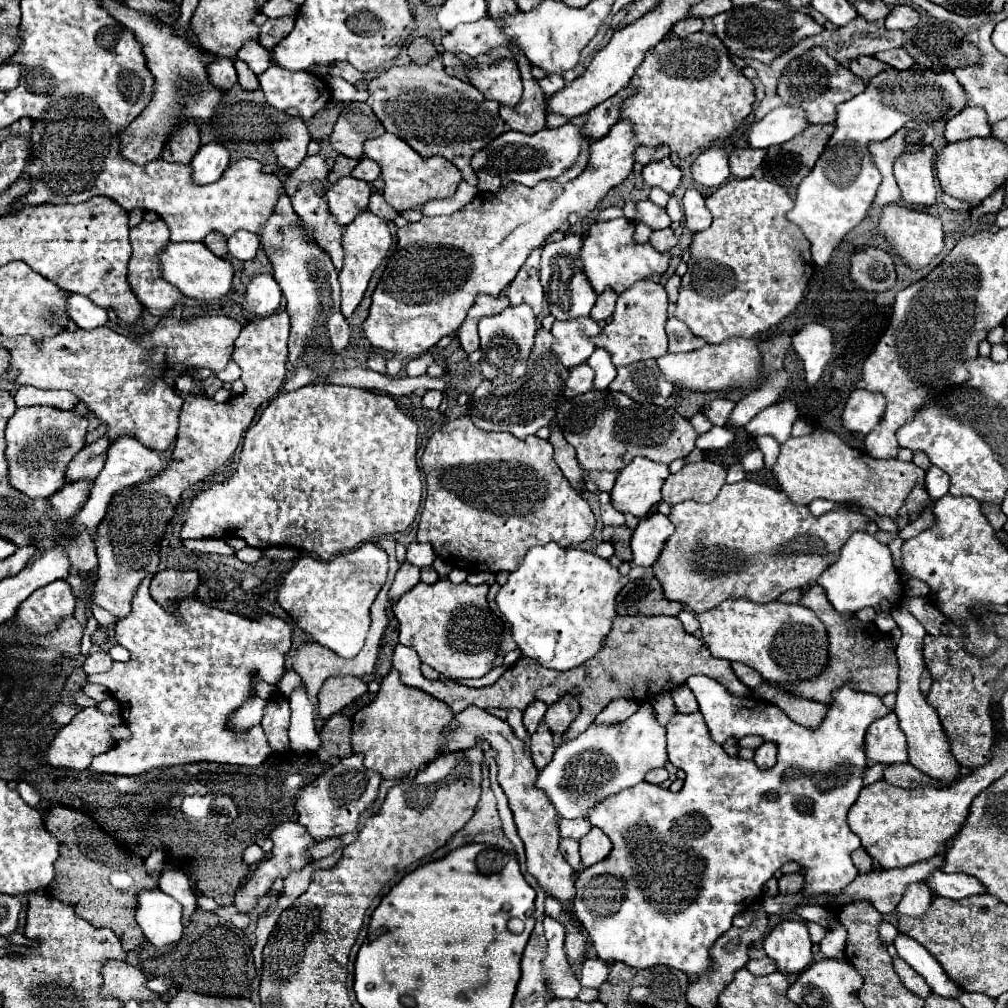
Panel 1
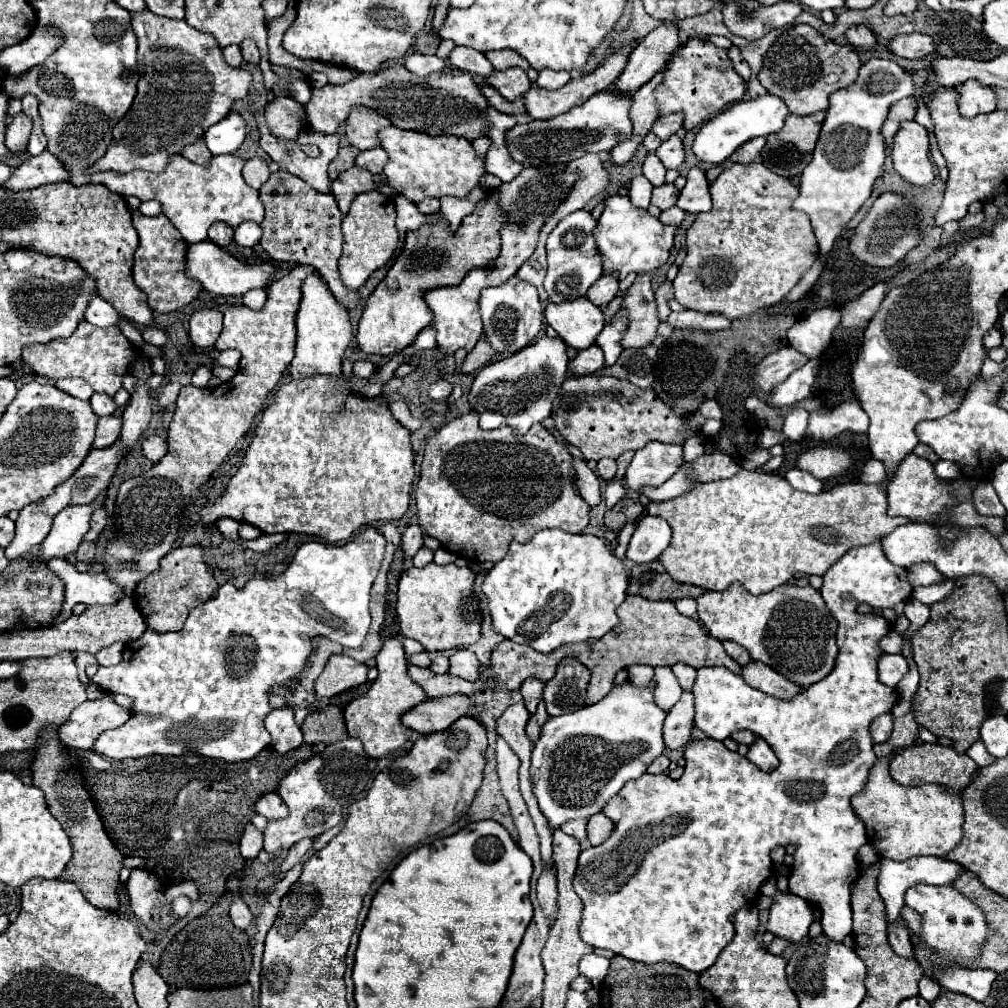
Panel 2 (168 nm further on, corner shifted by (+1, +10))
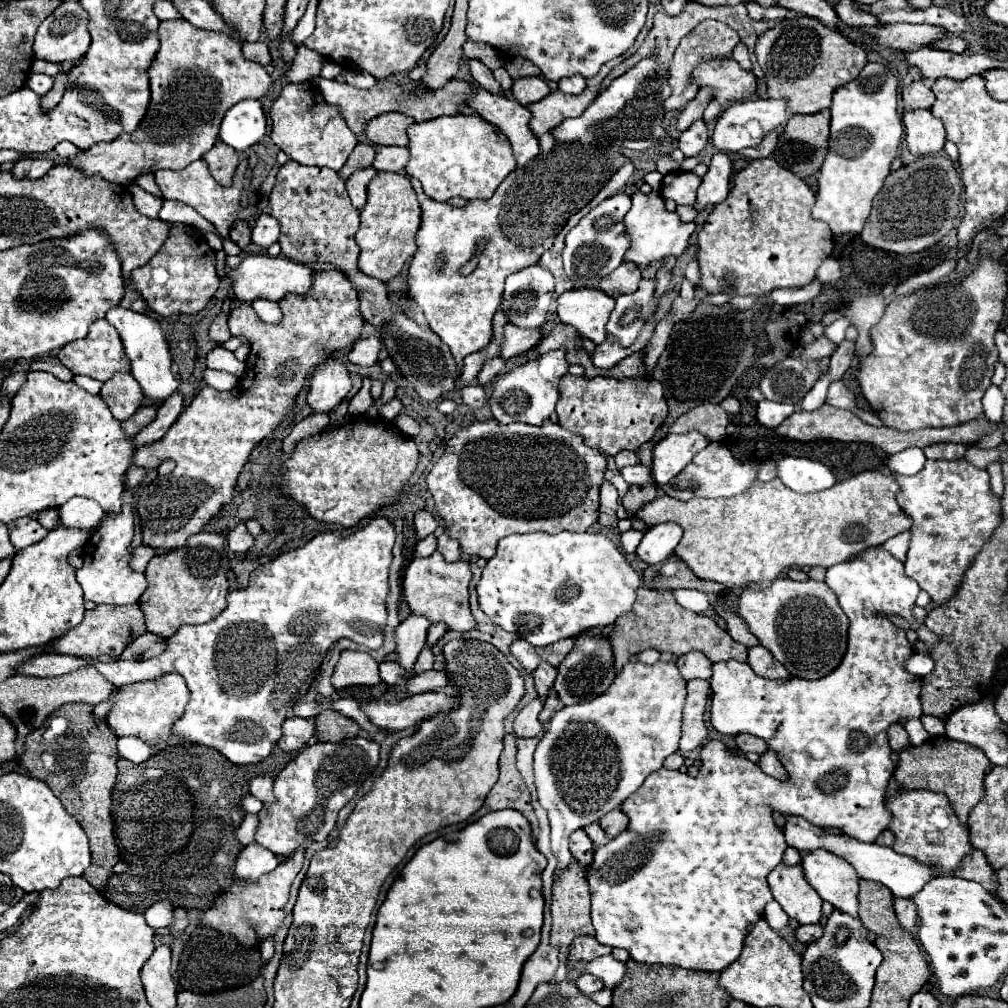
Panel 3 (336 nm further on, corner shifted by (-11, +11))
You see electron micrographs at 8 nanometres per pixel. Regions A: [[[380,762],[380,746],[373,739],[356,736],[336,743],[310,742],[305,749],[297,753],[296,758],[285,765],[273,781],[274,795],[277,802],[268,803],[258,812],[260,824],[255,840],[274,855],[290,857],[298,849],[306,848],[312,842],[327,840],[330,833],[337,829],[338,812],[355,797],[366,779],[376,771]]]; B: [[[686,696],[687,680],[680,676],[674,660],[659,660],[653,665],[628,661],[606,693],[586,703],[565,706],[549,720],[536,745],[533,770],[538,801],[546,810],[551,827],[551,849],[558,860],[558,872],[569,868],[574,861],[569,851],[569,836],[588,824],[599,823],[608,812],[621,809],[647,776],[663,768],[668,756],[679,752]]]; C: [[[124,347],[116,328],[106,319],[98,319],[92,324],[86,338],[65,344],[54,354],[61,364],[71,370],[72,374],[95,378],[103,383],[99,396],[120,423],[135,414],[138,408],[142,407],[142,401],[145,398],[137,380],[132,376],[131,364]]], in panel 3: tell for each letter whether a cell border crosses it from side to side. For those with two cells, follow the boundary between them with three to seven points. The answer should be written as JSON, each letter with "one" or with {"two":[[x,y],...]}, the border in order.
{"A":"one","B":"one","C":{"two":[[130,373],[128,371],[117,372],[103,383]]}}

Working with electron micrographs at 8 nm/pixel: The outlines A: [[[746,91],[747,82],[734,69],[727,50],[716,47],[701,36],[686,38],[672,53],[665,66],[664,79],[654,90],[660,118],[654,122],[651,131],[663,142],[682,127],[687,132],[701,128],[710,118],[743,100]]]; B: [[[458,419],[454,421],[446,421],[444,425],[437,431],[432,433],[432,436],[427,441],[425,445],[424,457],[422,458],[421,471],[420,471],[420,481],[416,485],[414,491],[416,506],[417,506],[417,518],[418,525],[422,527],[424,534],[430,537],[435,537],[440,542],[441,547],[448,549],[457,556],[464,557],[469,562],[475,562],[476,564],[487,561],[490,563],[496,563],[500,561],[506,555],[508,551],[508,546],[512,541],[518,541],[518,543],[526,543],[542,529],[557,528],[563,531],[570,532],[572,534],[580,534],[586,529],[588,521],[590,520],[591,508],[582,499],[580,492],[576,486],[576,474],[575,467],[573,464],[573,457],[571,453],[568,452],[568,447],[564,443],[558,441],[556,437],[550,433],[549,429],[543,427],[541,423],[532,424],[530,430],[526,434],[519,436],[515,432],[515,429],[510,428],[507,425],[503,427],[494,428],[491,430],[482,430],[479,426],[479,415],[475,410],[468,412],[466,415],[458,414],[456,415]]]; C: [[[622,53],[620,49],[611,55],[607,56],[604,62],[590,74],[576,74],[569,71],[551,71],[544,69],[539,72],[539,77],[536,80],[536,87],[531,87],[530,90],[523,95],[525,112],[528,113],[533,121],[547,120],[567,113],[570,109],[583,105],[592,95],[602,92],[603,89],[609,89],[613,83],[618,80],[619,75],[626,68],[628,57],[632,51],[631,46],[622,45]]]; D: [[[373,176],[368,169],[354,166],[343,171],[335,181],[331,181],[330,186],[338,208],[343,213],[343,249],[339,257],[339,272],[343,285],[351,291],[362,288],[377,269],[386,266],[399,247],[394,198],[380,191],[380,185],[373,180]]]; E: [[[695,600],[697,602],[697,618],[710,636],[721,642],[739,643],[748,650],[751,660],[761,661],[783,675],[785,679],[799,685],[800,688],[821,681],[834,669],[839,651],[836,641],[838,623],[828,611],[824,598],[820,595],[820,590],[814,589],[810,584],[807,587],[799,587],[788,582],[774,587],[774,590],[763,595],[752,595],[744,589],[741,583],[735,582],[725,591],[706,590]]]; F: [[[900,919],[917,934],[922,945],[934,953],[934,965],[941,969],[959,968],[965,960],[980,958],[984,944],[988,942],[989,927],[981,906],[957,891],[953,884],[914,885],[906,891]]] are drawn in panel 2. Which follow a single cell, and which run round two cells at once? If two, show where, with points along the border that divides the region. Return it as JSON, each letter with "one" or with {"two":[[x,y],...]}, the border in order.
{"A":{"two":[[660,116],[679,111],[682,114],[683,126]]},"B":"one","C":{"two":[[574,77],[554,90],[537,86]]},"D":{"two":[[377,184],[360,192],[351,201],[344,216]]},"E":"one","F":{"two":[[905,905],[909,906],[920,918],[919,931],[916,933]]}}

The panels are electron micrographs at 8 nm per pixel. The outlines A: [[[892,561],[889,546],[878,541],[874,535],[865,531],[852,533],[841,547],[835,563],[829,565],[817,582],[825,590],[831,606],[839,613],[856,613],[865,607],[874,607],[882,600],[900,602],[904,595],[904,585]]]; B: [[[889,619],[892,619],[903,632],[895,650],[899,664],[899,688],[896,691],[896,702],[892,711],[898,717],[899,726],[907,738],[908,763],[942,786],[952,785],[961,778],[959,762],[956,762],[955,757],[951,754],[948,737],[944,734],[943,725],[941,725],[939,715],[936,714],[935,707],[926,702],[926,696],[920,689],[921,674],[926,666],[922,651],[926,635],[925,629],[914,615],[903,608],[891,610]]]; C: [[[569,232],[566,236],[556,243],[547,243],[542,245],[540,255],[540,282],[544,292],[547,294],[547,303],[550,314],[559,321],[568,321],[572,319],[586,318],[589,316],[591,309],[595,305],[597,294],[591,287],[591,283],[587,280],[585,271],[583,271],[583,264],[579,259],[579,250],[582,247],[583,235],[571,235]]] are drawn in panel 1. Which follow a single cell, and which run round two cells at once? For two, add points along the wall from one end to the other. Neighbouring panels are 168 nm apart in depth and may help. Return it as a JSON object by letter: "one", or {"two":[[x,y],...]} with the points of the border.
{"A":"one","B":"one","C":"one"}

